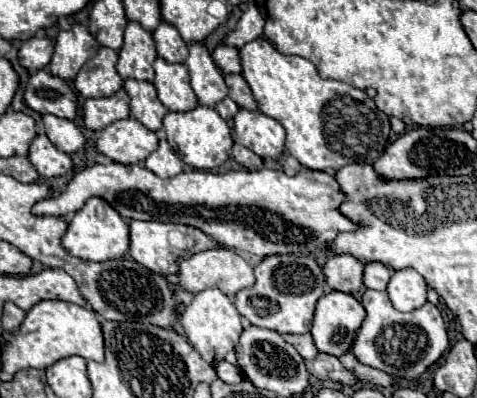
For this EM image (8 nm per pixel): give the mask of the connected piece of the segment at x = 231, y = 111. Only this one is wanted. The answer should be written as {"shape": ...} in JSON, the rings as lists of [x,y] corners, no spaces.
{"shape":[[[227,96],[227,98],[223,98],[217,106],[215,106],[215,110],[225,118],[225,120],[231,120],[235,114],[237,114],[237,110],[239,110],[239,106]]]}

